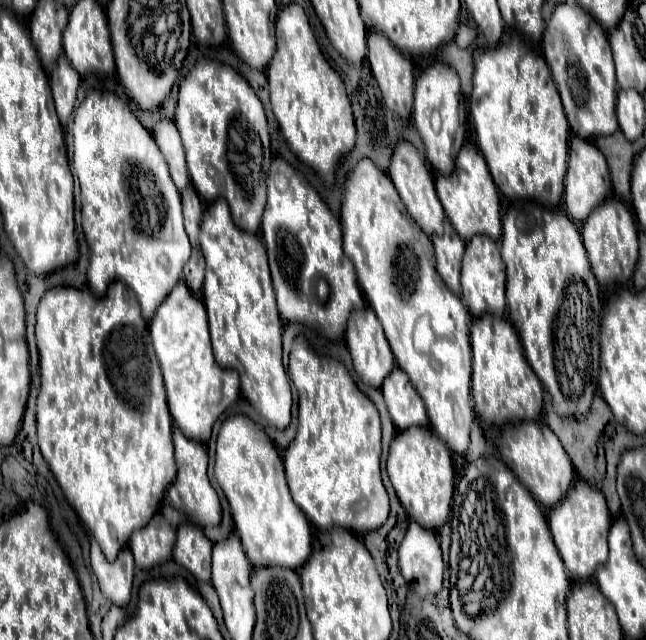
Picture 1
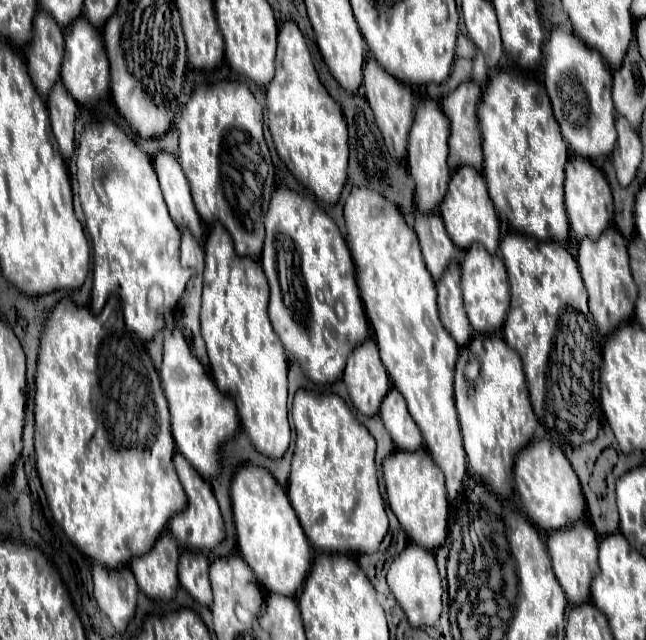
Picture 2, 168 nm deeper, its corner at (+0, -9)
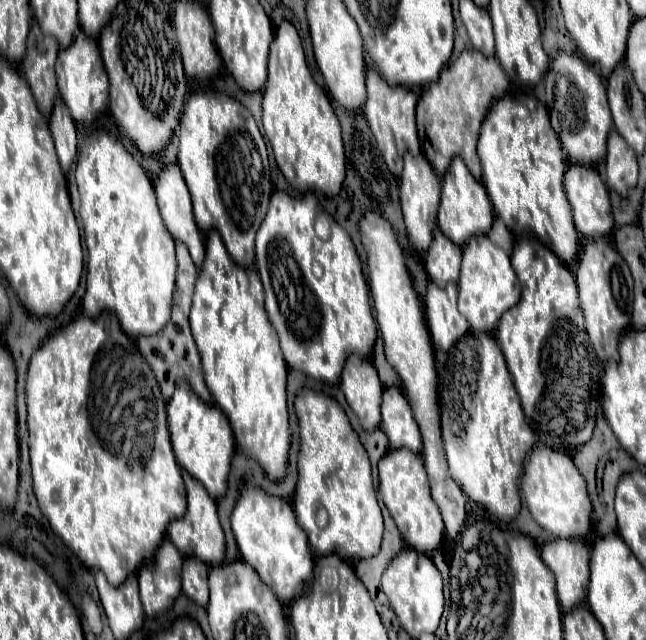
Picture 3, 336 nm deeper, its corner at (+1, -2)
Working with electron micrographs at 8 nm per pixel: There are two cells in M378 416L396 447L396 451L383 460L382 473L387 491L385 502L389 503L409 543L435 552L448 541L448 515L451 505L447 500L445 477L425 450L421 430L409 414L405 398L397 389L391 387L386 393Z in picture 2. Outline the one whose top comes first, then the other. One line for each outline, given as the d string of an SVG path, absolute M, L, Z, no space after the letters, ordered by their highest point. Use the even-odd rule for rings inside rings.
M390 388L383 399L378 416L382 419L396 450L418 451L424 448L424 439L413 417L407 410L405 398Z
M425 448L413 452L396 450L383 460L382 467L384 486L387 491L385 502L389 503L391 511L398 519L399 526L406 533L409 543L420 545L421 548L429 550L429 552L435 552L448 541L448 515L451 506L447 500L445 477L441 469L434 463Z

